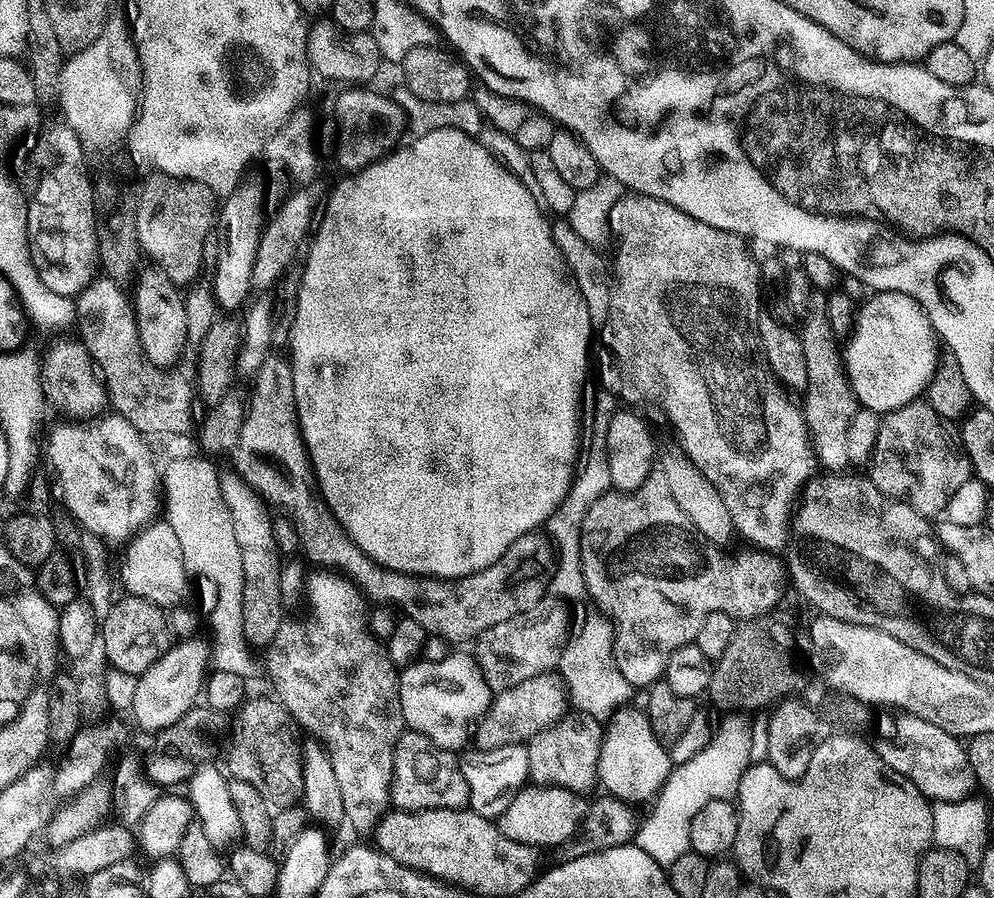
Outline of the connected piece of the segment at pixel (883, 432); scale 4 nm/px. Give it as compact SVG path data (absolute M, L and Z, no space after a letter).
M921 398L911 400L906 406L880 416L878 438L874 442L866 476L874 486L878 486L878 490L882 490L882 494L892 500L909 504L922 517L933 518L936 515L939 517L947 509L950 498L954 498L954 493L962 487L962 482L973 479L974 473L960 437L959 427L953 421L942 418L942 414L938 414L938 410L934 410L934 406L930 406L927 399Z

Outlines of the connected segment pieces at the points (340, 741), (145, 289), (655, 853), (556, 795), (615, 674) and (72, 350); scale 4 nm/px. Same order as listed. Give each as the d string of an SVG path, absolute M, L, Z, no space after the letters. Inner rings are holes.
M312 570L308 576L308 608L312 613L305 620L283 621L266 648L266 674L268 670L275 699L311 739L320 741L330 758L342 789L347 827L372 834L390 808L394 746L406 725L400 709L398 669L390 662L387 647L376 641L368 625L368 607L364 592L348 576L336 570Z
M154 266L146 268L139 273L134 284L134 289L136 288L134 309L138 338L145 359L156 368L169 370L179 362L183 350L187 346L184 296L175 285L161 275L158 268Z
M732 710L728 717L715 725L706 746L681 764L671 769L667 780L658 791L648 818L639 823L634 842L654 862L667 866L678 862L682 854L690 850L690 822L694 822L694 814L702 810L709 802L732 800L739 793L742 774L752 763L750 758L750 734L752 721L743 711Z
M525 786L509 799L504 813L498 818L498 827L502 834L506 834L506 838L514 842L528 844L537 850L555 849L579 830L585 811L586 800L581 793L570 792L565 788Z
M603 611L585 614L580 633L577 636L575 633L562 650L558 675L564 679L564 685L568 688L571 707L601 722L607 721L613 713L625 707L631 701L628 699L634 695L632 684L622 678L616 665L612 621Z
M78 340L56 343L43 357L40 380L45 399L69 419L88 422L99 419L109 407L109 394L86 347Z

